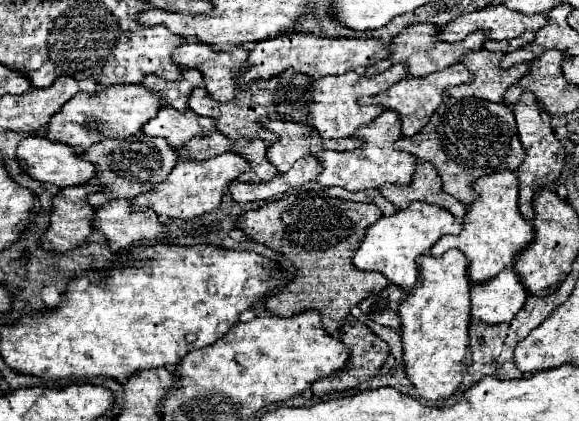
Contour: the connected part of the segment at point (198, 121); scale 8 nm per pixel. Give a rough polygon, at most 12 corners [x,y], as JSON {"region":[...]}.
{"region":[[161,104],[143,134],[181,146],[213,132],[213,118]]}

